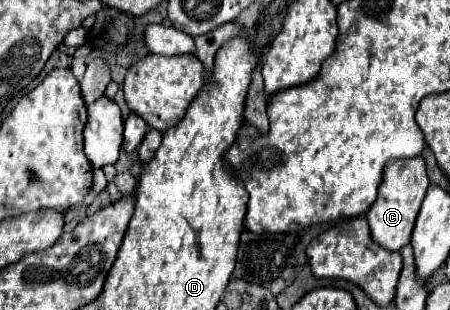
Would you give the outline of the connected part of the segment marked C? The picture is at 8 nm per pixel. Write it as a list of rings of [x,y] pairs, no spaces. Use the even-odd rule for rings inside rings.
[[[412,157],[412,159],[392,159],[386,163],[384,167],[384,179],[378,187],[378,199],[374,201],[374,205],[368,211],[368,223],[370,223],[370,231],[372,231],[372,239],[390,249],[390,251],[398,251],[404,245],[410,243],[412,237],[412,229],[416,223],[416,215],[420,211],[422,199],[426,195],[430,181],[426,175],[426,163],[424,157]]]

